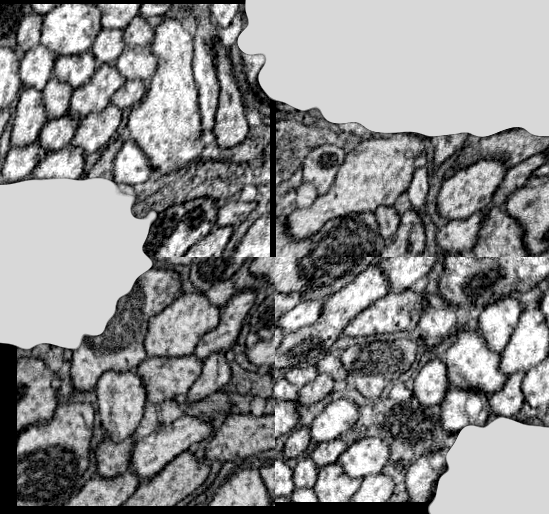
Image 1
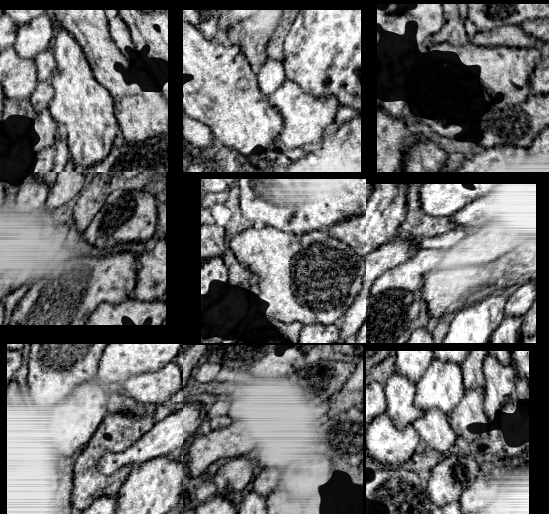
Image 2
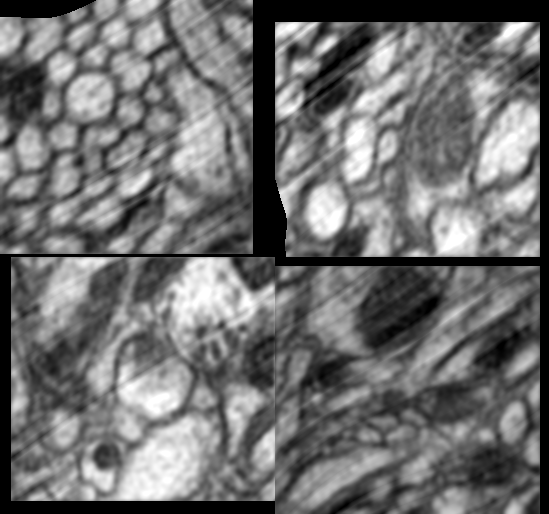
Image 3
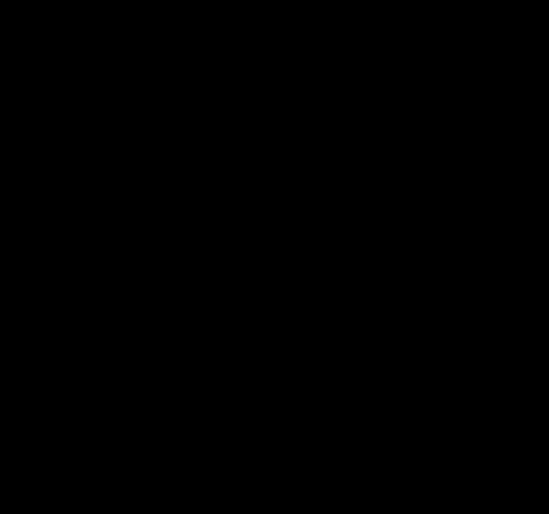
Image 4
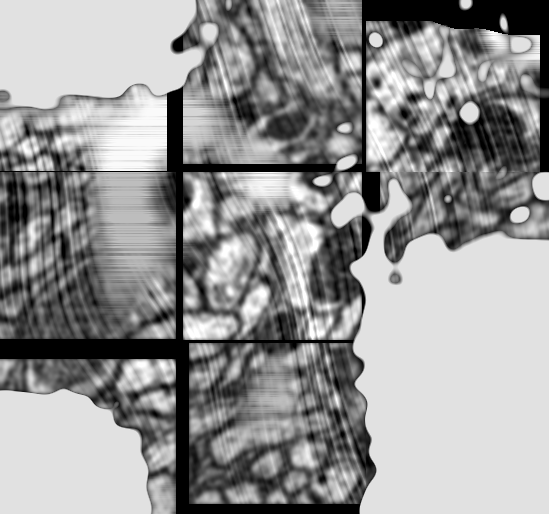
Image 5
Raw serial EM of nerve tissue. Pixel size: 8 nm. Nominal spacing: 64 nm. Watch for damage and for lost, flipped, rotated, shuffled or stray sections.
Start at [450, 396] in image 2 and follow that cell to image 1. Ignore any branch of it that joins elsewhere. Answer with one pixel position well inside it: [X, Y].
[531, 343]

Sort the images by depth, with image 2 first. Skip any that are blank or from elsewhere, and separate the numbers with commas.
2, 5, 3, 1

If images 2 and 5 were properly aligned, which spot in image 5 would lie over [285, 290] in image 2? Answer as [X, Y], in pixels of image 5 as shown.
[310, 274]

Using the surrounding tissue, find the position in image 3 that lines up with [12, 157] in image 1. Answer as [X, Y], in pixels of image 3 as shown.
[59, 203]

